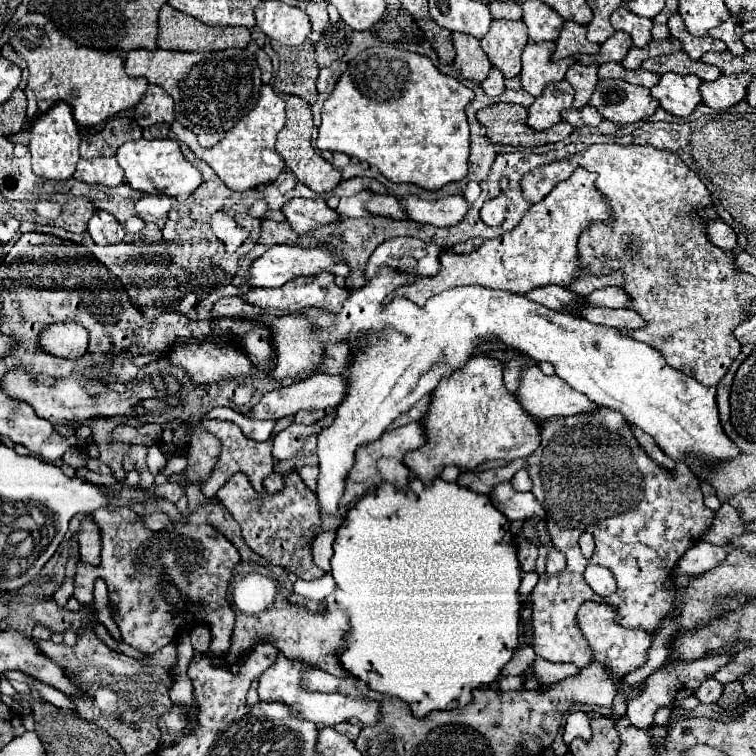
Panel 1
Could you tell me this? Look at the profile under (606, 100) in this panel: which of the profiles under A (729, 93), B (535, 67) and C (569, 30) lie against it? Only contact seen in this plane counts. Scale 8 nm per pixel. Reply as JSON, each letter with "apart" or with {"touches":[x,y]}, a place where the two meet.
{"A":"apart","B":"apart","C":"apart"}

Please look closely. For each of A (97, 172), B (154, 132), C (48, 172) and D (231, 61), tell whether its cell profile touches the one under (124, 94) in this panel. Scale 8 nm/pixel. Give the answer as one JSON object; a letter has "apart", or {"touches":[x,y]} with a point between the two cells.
{"A":"apart","B":"apart","C":{"touches":[70,108]},"D":{"touches":[135,76]}}

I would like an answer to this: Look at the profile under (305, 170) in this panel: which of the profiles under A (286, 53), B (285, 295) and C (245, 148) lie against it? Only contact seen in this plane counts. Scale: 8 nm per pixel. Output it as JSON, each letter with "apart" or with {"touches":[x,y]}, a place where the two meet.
{"A":{"touches":[298,96]},"B":"apart","C":{"touches":[278,133]}}

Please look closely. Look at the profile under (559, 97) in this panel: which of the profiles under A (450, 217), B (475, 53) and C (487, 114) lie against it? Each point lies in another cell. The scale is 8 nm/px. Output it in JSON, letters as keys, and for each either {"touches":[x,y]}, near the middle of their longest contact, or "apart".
{"A":"apart","B":"apart","C":{"touches":[534,128]}}

